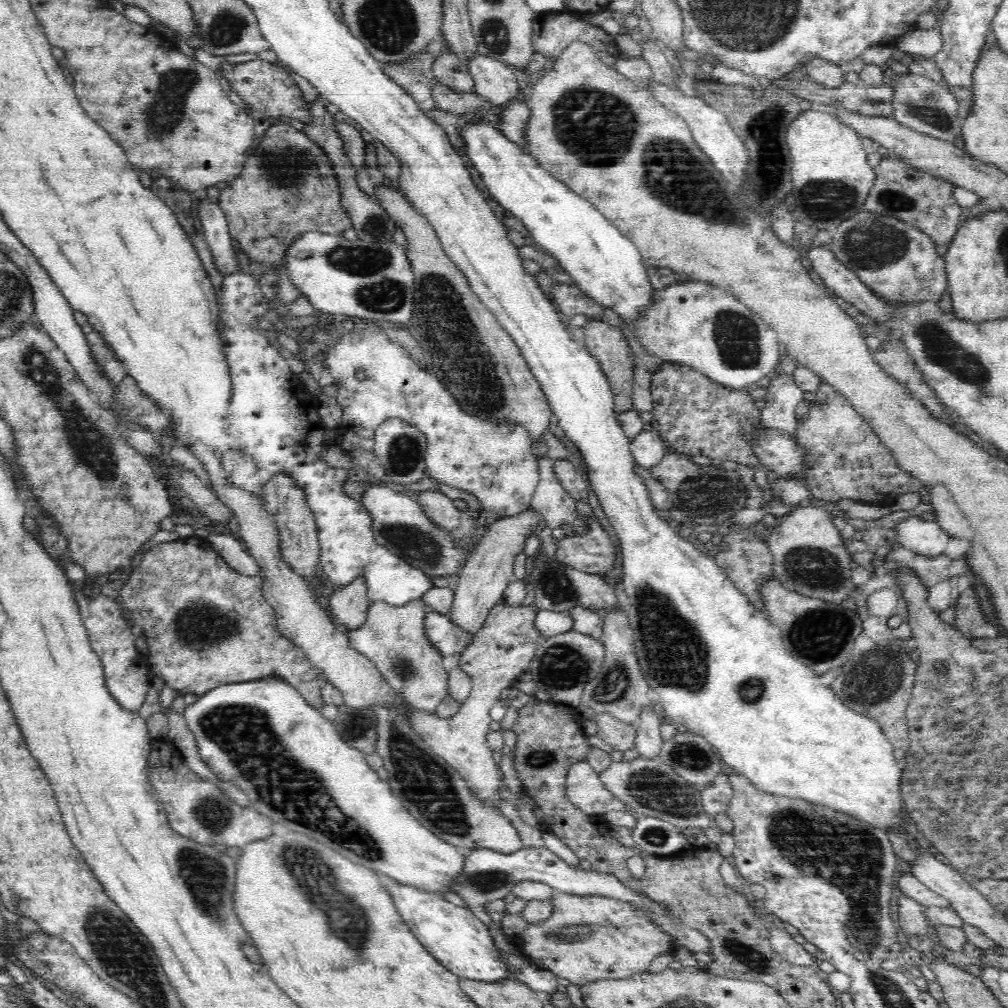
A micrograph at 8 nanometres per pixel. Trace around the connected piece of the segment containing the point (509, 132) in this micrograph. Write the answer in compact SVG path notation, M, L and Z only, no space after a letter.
M510 101L501 116L501 133L512 142L522 146L529 154L529 150L526 149L527 144L523 142L523 134L531 117L531 109L525 101Z

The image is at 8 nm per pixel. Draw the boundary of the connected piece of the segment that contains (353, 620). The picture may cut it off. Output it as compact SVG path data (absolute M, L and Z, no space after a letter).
M358 576L354 582L332 593L327 611L337 621L338 627L346 631L365 619L368 606L366 583Z

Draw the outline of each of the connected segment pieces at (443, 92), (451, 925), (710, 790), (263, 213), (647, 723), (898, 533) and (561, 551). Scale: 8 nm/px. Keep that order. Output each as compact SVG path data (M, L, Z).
M436 80L432 93L437 108L444 112L464 115L468 112L478 112L482 106L482 97L476 92L451 92Z
M379 874L381 884L389 888L395 898L396 908L404 916L403 922L407 923L416 938L440 963L461 979L486 980L496 982L508 976L508 968L502 962L500 953L496 950L493 936L488 928L470 910L456 907L454 904L442 900L436 893L426 892L397 882L387 875Z
M729 771L718 774L714 778L714 782L701 791L700 802L703 811L710 817L724 814L728 811L728 804L732 800L734 789L731 787L730 781L727 779Z
M274 123L257 146L246 152L247 161L240 174L221 186L220 208L226 215L229 233L240 246L240 250L262 266L280 268L281 252L305 231L322 231L324 234L344 234L352 228L352 221L341 205L341 190L337 188L336 173L328 155L303 131L290 124Z
M645 708L640 714L635 738L635 747L642 758L658 758L663 740L660 725L664 717L659 710Z
M908 517L893 530L897 545L929 557L942 555L951 540L935 520L920 520L919 517Z
M588 520L590 532L584 538L562 538L554 554L560 564L594 575L610 570L616 562L616 546L596 520Z

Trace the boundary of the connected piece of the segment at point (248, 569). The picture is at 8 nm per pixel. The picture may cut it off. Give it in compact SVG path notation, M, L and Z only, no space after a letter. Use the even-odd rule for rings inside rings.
M210 534L207 539L211 547L234 570L248 576L259 574L261 568L258 566L256 559L246 550L242 540L224 534Z

